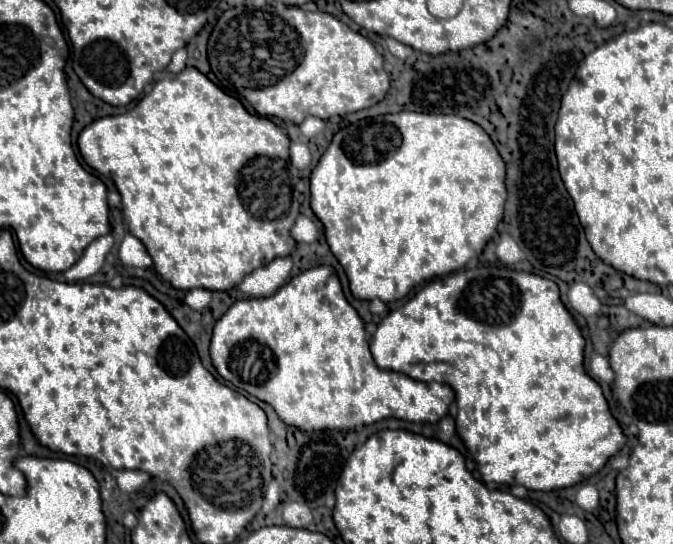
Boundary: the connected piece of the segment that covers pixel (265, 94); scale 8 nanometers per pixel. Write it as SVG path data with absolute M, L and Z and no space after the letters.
M267 3L263 7L233 7L225 11L211 31L207 43L209 65L221 87L245 97L251 107L263 117L277 117L299 125L307 115L329 119L333 115L347 115L379 103L389 89L389 75L383 71L383 55L369 39L351 31L345 23L329 13L311 13L281 3Z

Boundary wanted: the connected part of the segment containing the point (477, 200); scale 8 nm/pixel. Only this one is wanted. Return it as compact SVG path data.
M401 111L395 115L383 115L383 117L351 123L333 135L317 167L311 171L309 181L311 181L311 209L325 227L327 245L331 253L337 257L337 261L343 265L353 297L363 299L363 301L371 301L371 299L397 301L403 299L415 286L461 269L473 255L477 255L477 251L483 251L485 243L493 237L497 223L503 219L503 205L507 199L505 163L499 157L493 141L479 125L475 125L473 121L461 119L457 115Z

